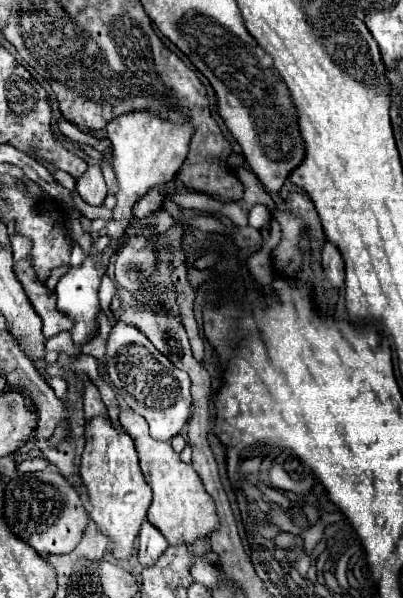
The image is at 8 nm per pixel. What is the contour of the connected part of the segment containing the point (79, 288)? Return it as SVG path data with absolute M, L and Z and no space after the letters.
M104 252L98 254L88 254L82 262L82 266L70 266L68 272L64 276L60 276L58 284L56 284L56 308L72 318L74 326L68 330L74 342L76 350L82 350L82 346L86 342L90 342L96 332L98 332L98 316L100 316L100 300L98 300L98 288L100 288L100 280L106 274L106 266L102 264L102 256Z

